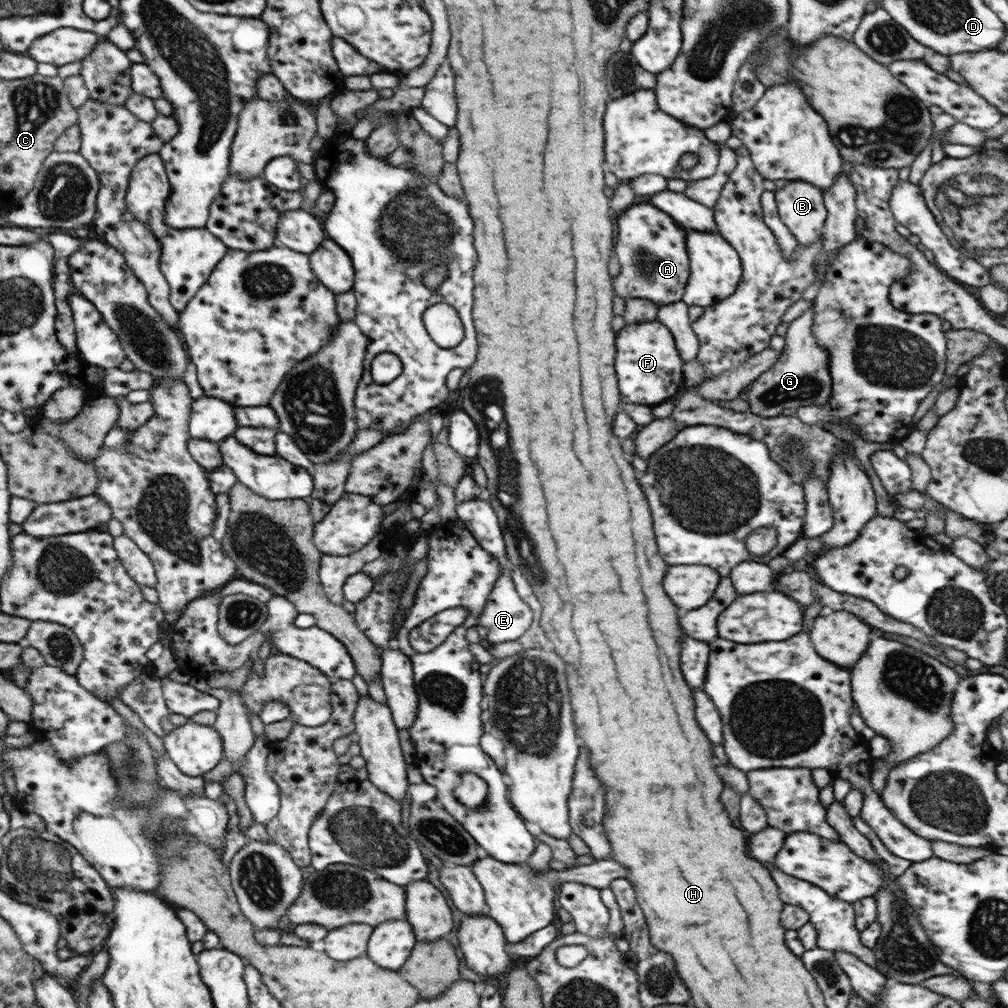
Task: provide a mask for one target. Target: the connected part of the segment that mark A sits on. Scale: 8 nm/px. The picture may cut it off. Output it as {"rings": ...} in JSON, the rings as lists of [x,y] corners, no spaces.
{"rings":[[[635,203],[628,207],[619,215],[616,226],[613,250],[621,269],[613,279],[614,295],[625,301],[628,298],[646,298],[658,307],[682,301],[690,270],[686,229],[667,212],[650,203]]]}

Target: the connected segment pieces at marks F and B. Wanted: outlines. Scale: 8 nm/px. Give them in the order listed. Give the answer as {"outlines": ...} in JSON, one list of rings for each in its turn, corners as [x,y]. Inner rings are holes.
{"outlines":[[[[657,318],[648,322],[626,324],[617,332],[616,374],[622,403],[656,406],[669,401],[685,387],[682,361],[673,334]]],[[[788,181],[783,188],[775,191],[775,201],[782,222],[797,238],[798,244],[810,246],[818,239],[822,240],[827,208],[823,203],[823,192],[817,186],[804,181]]]]}

